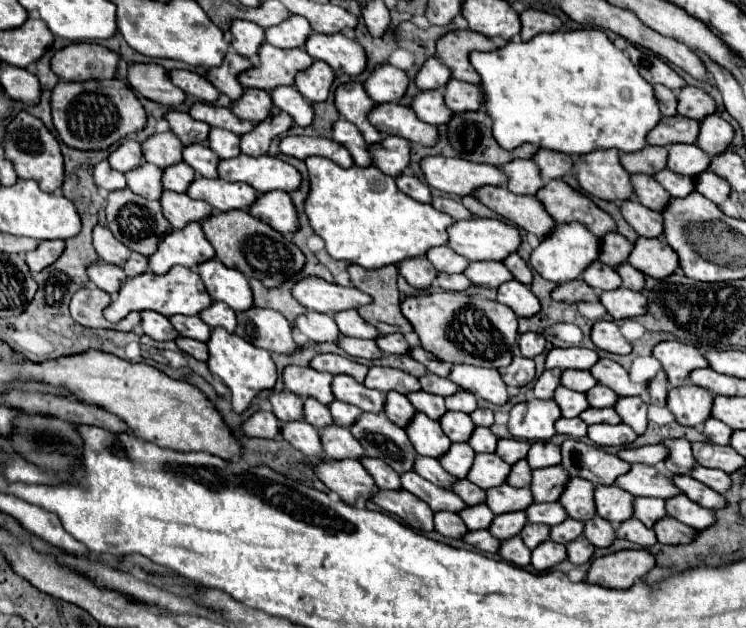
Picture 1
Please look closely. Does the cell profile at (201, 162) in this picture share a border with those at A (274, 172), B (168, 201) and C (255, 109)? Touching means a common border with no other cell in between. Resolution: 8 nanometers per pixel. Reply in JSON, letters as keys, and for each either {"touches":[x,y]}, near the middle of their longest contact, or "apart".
{"A":{"touches":[217,169]},"B":"apart","C":"apart"}

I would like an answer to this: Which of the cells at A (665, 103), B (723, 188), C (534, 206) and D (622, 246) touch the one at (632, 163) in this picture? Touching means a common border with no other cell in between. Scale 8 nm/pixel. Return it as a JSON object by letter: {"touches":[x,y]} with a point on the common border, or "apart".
{"A":"apart","B":"apart","C":"apart","D":"apart"}

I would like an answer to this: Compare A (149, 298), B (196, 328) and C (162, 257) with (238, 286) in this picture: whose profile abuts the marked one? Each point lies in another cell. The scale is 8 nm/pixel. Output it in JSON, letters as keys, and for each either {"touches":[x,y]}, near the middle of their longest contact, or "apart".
{"A":{"touches":[203,284]},"B":"apart","C":{"touches":[203,261]}}

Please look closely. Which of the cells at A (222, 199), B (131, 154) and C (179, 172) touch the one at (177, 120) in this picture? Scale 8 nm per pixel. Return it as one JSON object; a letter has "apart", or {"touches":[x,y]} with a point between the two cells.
{"A":"apart","B":"apart","C":"apart"}

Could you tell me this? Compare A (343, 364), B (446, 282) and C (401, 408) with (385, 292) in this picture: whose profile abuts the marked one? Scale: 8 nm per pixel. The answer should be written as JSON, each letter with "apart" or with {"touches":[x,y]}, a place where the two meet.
{"A":"apart","B":"apart","C":"apart"}

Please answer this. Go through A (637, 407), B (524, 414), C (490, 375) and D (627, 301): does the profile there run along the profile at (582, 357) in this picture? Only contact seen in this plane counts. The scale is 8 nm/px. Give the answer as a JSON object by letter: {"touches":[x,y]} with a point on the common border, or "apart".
{"A":"apart","B":"apart","C":"apart","D":"apart"}

